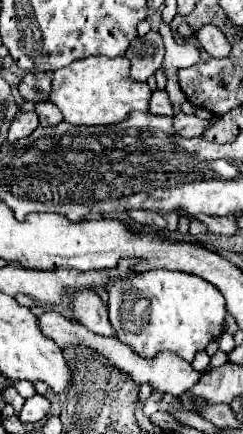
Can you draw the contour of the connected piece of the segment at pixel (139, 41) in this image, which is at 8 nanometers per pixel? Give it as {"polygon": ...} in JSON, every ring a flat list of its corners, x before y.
{"polygon":[[151,30,143,38,137,36,125,52,125,56,131,60,131,78,137,82,145,82,151,74,155,74,161,68,163,54,165,48,159,32]]}

